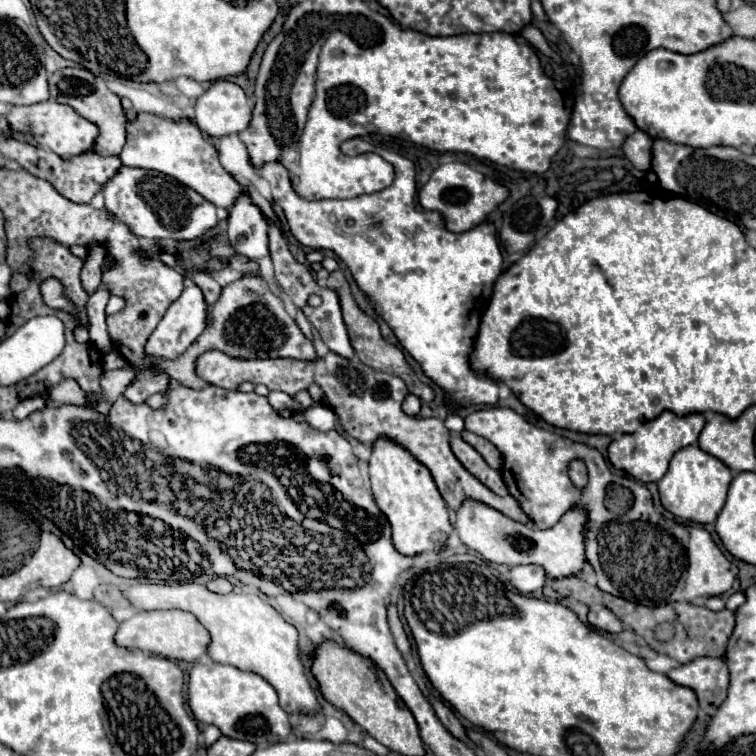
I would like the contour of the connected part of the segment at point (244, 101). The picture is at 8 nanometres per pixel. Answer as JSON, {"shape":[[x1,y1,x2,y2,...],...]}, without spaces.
{"shape":[[216,80,196,102,196,124,212,138,244,132,250,114,248,96,228,80]]}

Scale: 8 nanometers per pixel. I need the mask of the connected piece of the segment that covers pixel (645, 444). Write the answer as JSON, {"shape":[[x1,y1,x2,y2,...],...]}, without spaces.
{"shape":[[662,412,658,418,650,420,648,424,642,424,634,434,622,434,620,442,618,438,610,442,608,446,608,458,610,462,632,474,640,482,658,482,670,464,670,458,684,446,690,446,698,440,698,434,704,428,704,416,702,414,688,414,688,416,676,416,672,412]]}

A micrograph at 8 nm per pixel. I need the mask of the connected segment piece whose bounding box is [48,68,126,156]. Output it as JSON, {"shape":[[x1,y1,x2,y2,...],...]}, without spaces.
{"shape":[[62,68,50,76,50,98,72,106,82,118,94,122,100,128,100,136,96,138,96,148,94,152,100,156,116,156,120,154,126,138,126,120,124,120,124,110,120,104,120,98,108,90,106,80,100,76,94,76,86,68]]}

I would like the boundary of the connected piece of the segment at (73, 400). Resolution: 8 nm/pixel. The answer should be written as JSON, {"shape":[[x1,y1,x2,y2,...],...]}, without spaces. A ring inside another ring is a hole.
{"shape":[[66,378,62,380,60,384,56,384,48,398,52,398,56,404,76,404,76,406,84,406,88,404,88,398,86,398,86,392,76,384,76,380,72,378]]}

